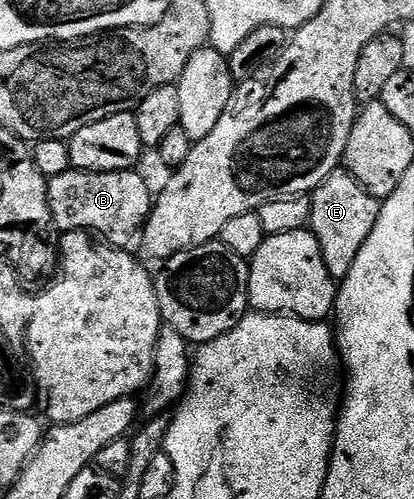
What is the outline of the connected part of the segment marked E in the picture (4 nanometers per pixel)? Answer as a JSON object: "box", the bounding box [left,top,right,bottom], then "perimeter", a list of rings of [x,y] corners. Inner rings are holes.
{"box":[310,167,381,283],"perimeter":[[[343,167],[329,175],[319,187],[312,190],[310,196],[312,198],[310,231],[318,239],[326,271],[330,271],[332,278],[339,283],[346,275],[350,275],[350,267],[354,267],[354,259],[358,259],[362,243],[370,239],[374,223],[378,223],[381,202],[371,197]]]}

